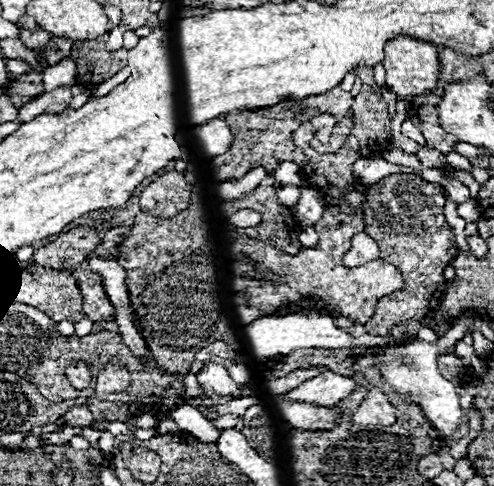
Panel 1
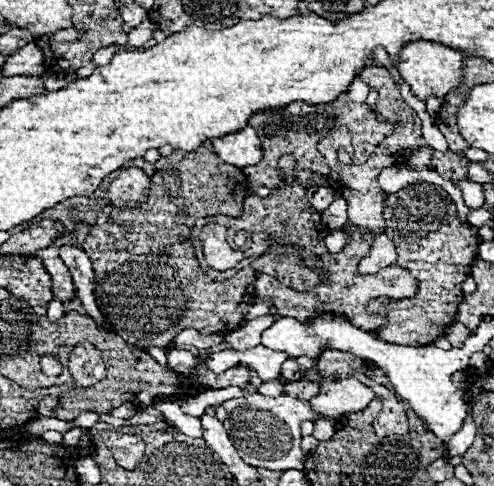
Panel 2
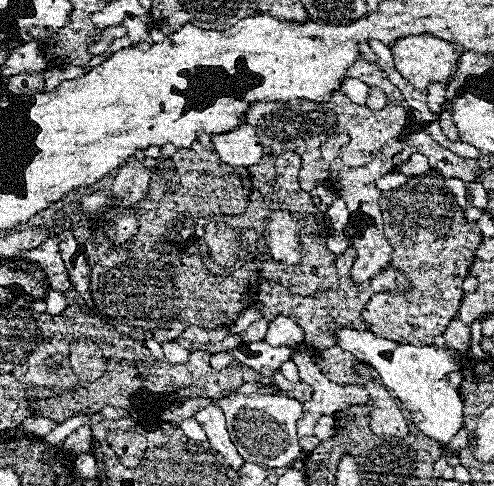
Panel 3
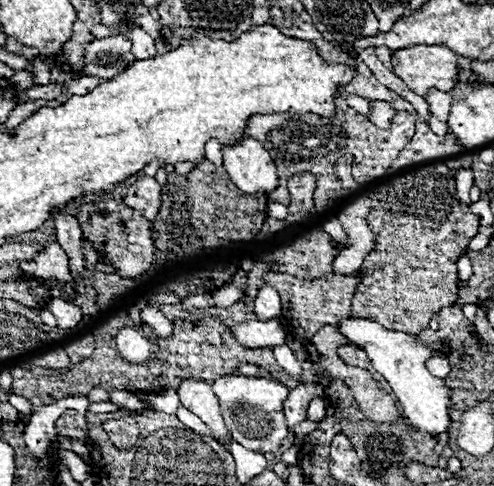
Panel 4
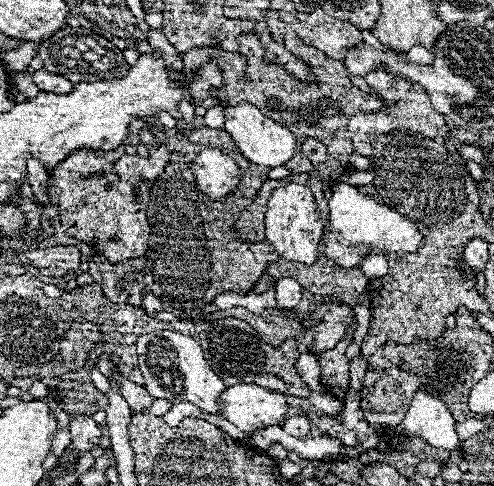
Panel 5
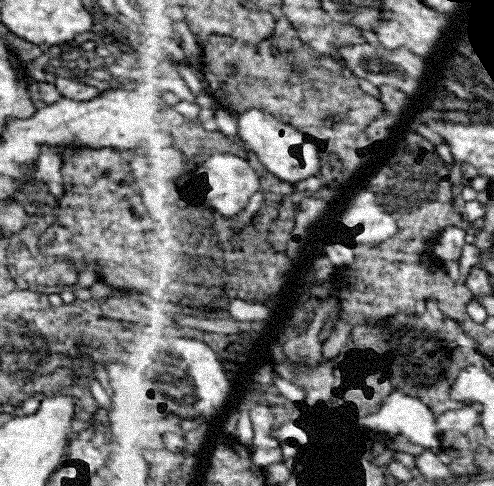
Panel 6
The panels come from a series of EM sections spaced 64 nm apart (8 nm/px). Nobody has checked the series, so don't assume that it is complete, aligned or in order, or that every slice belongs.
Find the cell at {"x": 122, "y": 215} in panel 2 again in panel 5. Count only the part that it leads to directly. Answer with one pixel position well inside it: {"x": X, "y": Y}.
{"x": 194, "y": 255}

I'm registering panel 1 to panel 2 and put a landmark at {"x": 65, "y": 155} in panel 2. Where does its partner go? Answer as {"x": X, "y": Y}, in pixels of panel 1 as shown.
{"x": 97, "y": 161}

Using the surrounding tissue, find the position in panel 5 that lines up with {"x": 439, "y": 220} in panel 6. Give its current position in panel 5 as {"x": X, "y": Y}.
{"x": 465, "y": 229}

